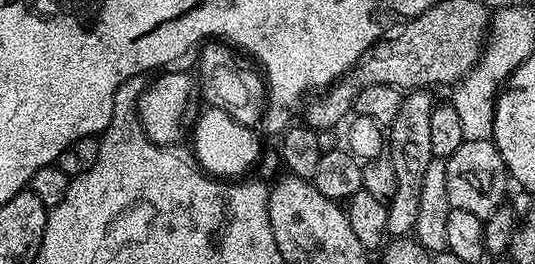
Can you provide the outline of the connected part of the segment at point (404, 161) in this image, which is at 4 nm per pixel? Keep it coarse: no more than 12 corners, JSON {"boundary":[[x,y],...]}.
{"boundary":[[412,89],[386,131],[388,235],[416,230],[433,92]]}

